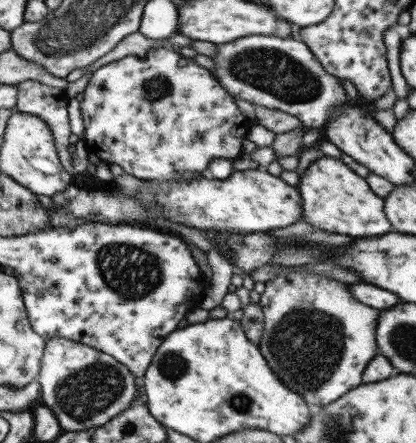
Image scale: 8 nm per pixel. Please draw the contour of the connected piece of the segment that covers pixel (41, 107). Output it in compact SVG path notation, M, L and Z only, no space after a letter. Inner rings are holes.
M27 80L17 86L19 111L39 117L49 127L55 137L55 148L64 169L74 176L76 171L71 164L69 136L72 134L68 119L68 102L70 98L65 90L47 86L40 81Z

